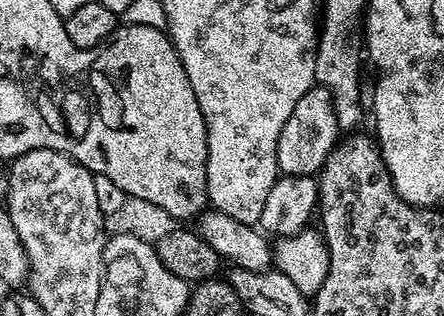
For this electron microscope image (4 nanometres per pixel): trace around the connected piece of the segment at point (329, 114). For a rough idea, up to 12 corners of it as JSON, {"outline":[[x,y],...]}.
{"outline":[[315,85],[279,133],[281,175],[316,176],[339,142],[328,87]]}

